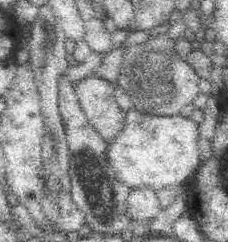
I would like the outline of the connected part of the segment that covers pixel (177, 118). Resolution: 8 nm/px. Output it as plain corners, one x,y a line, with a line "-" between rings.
130,111
127,115
127,123
124,125
123,132
115,138
115,142
113,144
108,144
109,147
109,157
113,162
116,168
119,168
119,176
121,176
121,180
125,180
131,188
133,186
141,186
141,184
151,184
156,190
159,188
163,188
163,186
180,186
183,182
192,181
194,175
199,170
199,153
198,153
198,122
192,116
181,116
180,114
174,114
171,116
151,116
144,115
141,113
135,113
134,111

